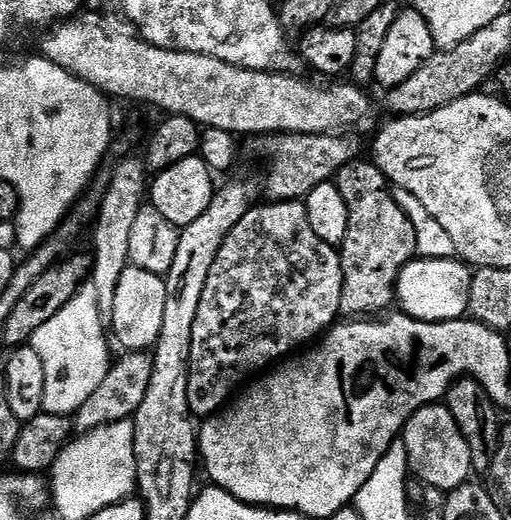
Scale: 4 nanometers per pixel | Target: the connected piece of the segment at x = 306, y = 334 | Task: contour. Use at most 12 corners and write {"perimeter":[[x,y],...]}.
{"perimeter":[[303,201],[251,207],[192,326],[188,406],[221,412],[340,316]]}

